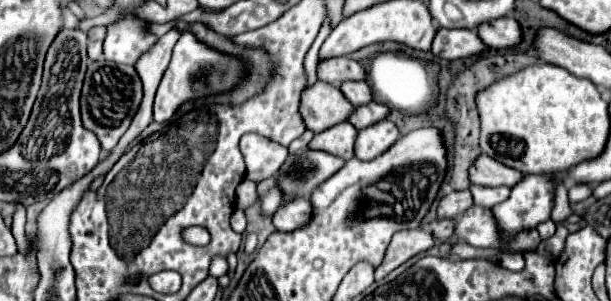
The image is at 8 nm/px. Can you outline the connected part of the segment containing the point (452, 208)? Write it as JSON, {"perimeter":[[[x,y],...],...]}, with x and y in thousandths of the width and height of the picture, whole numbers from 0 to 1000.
{"perimeter":[[[768,631],[738,638],[738,645],[732,645],[732,651],[725,651],[718,664],[715,718],[718,724],[745,724],[745,718],[758,711],[771,684],[774,684],[774,671],[771,671],[771,638]]]}

